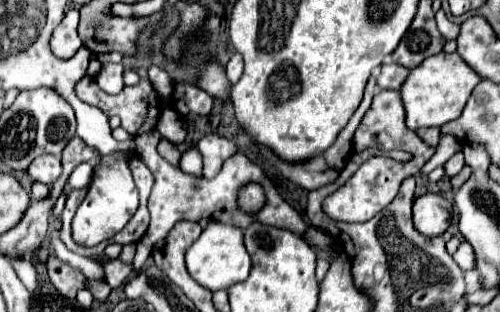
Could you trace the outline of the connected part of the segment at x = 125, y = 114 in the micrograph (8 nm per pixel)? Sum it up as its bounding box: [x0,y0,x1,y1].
[75,77,161,137]

